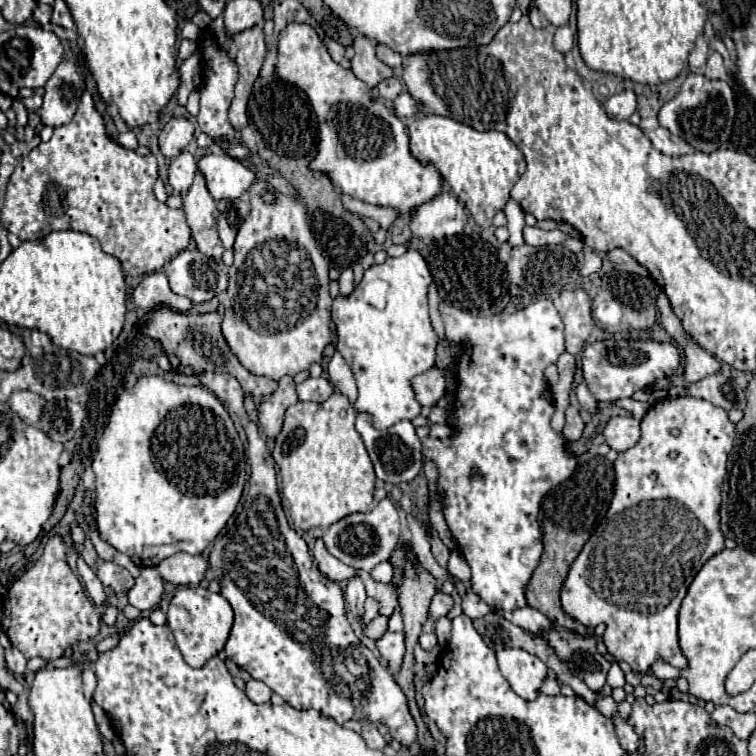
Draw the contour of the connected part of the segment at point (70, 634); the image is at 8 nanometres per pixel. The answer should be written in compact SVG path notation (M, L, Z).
M51 536L45 544L43 556L31 566L27 568L9 588L7 598L5 598L5 606L3 606L3 632L9 636L11 644L23 652L25 658L47 658L47 660L55 660L59 656L63 656L65 648L69 644L75 642L87 642L89 638L95 638L99 634L99 626L101 626L101 616L95 612L93 602L87 598L87 594L83 592L81 582L77 580L77 576L71 572L69 564L67 564L67 552L71 550L71 544L67 544L61 536Z

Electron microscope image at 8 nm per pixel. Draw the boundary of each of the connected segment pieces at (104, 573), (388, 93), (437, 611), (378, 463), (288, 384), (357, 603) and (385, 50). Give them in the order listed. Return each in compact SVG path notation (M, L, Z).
M103 562L97 570L99 580L103 582L105 588L111 588L115 594L119 592L129 592L131 586L135 584L135 578L121 566L113 564L113 562Z
M395 76L383 80L383 82L377 86L377 94L379 94L379 98L383 98L383 100L387 100L387 102L395 100L397 94L399 94L401 90L403 90L403 84L401 84L401 80L395 78Z
M439 590L439 592L433 596L433 600L431 600L429 614L431 614L433 620L437 620L437 618L445 616L451 608L453 608L453 598L451 598L451 594L445 594L445 592Z
M357 414L357 432L361 434L369 458L375 466L375 474L379 480L385 480L389 484L401 484L411 482L423 468L423 454L421 454L421 440L415 434L415 426L409 420L399 420L387 430L375 430L371 426L371 418L367 414Z
M283 376L279 380L279 388L259 406L259 426L267 438L275 438L281 432L283 414L295 402L299 402L295 382L291 376Z
M349 578L347 588L345 588L345 600L349 606L349 612L353 618L357 618L361 622L361 614L363 614L363 604L365 604L365 586L361 582L361 578Z
M375 44L375 48L377 48L377 56L387 64L387 66L391 66L391 68L397 68L397 66L401 66L403 64L403 56L399 54L399 52L395 52L395 50L391 50L389 46L383 46L383 44Z

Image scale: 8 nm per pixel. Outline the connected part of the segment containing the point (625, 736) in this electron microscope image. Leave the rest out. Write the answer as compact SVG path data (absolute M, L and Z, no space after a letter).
M613 716L613 724L623 750L627 750L627 754L635 754L639 750L639 736L635 734L635 730L621 716Z

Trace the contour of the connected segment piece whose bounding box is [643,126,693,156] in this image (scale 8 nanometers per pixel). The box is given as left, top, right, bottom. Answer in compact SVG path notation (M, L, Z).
M657 126L657 128L653 128L653 130L643 130L643 132L645 132L647 138L651 140L651 144L653 144L659 152L663 152L663 154L667 154L667 156L683 156L683 154L691 154L691 152L693 152L693 148L691 148L687 142L683 142L681 138L675 138L667 128Z

